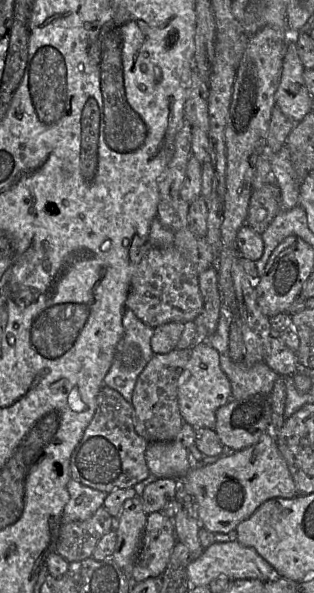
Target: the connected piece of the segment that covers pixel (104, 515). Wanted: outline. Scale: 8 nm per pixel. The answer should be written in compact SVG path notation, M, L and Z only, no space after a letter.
M104 507L86 520L62 523L55 552L68 562L90 558L101 537L115 530L115 523L116 518Z

